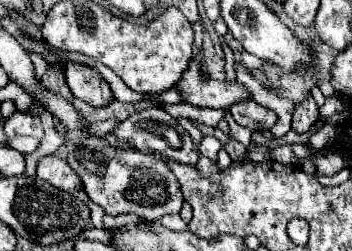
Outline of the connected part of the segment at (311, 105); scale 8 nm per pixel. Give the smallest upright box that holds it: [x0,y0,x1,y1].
[292,95,320,134]

